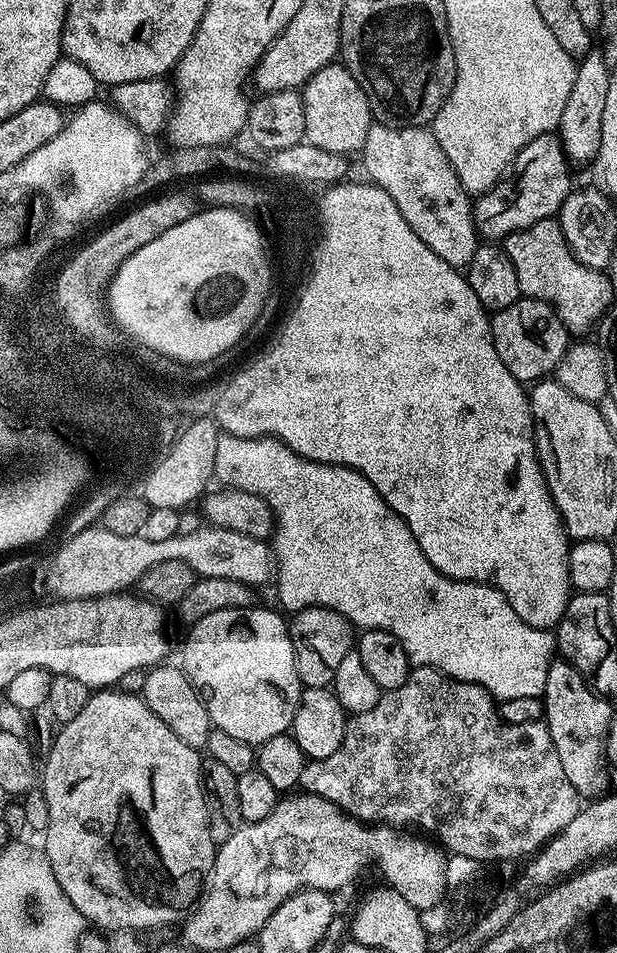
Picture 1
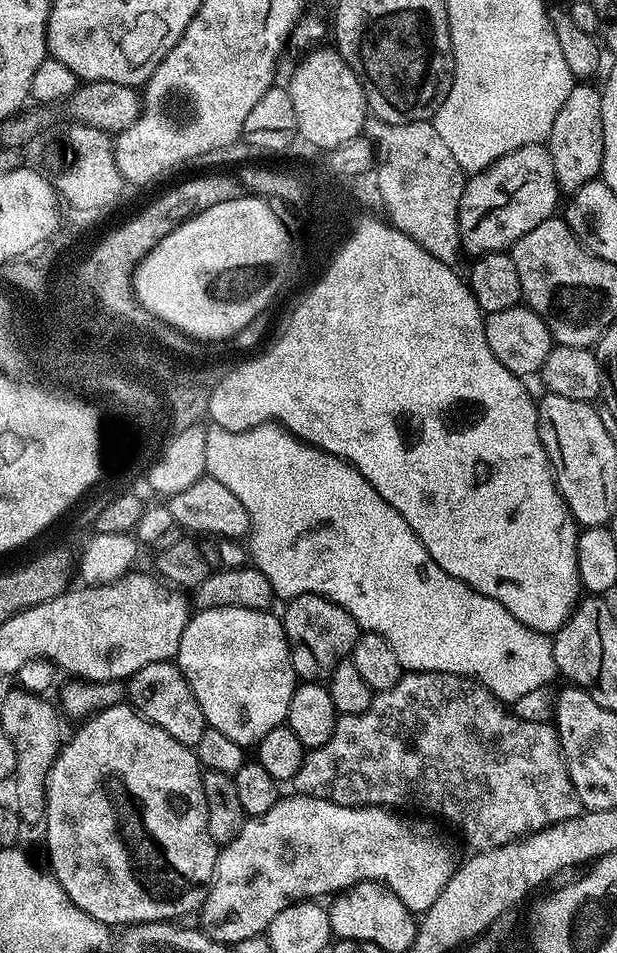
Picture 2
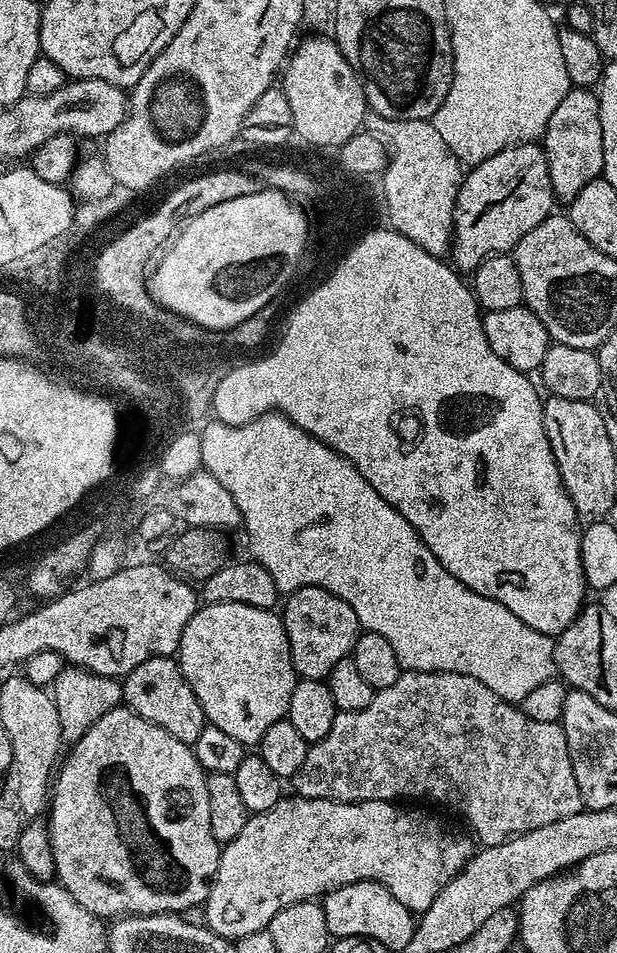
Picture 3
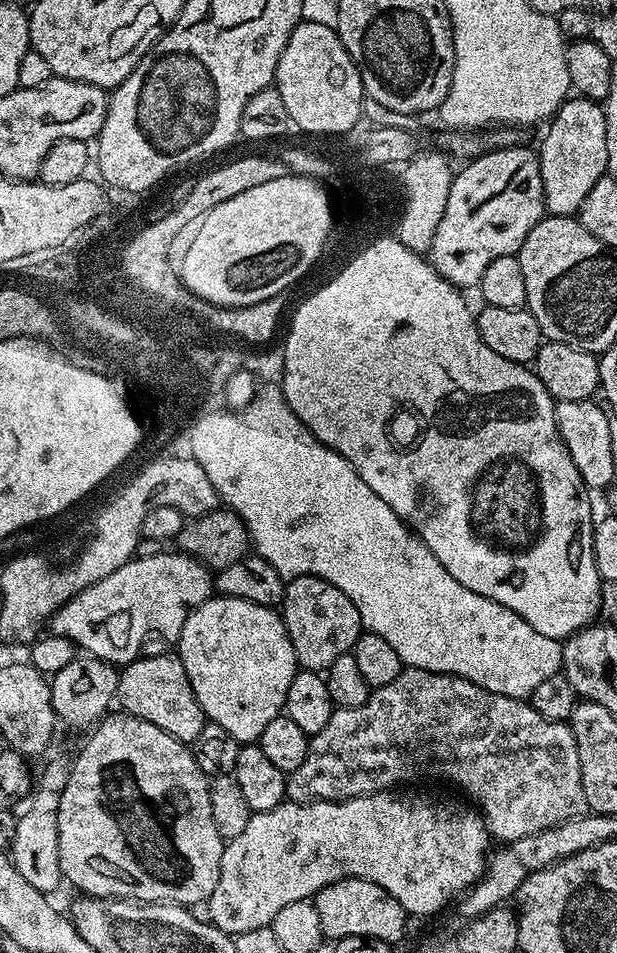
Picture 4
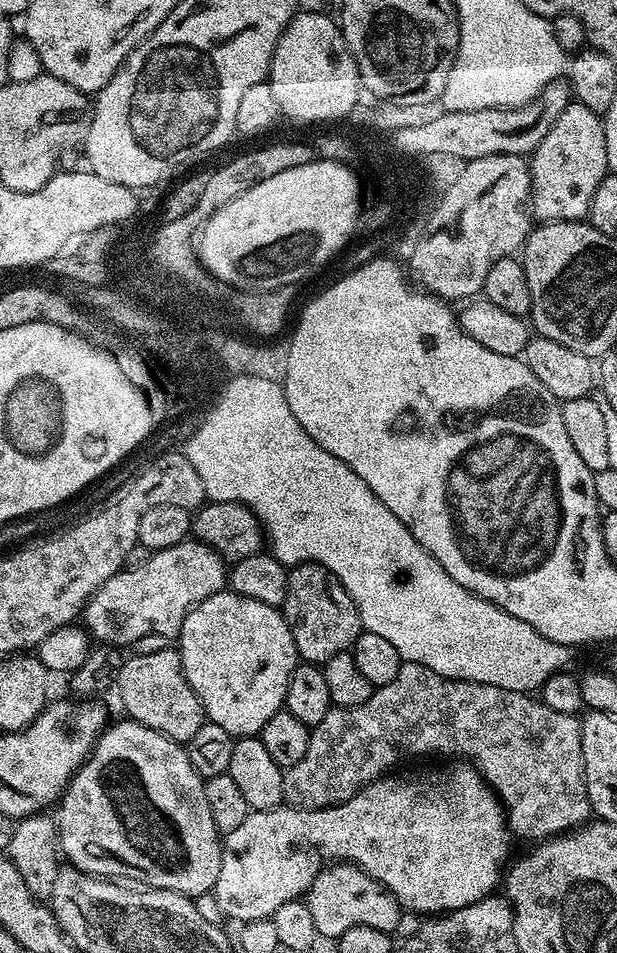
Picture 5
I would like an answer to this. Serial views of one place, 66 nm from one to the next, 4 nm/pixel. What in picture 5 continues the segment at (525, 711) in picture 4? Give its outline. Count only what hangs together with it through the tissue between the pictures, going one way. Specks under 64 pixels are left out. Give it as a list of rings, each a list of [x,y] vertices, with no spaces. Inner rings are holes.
[[[401,663],[398,678],[394,682],[386,682],[386,686],[375,689],[373,694],[362,706],[353,708],[338,708],[333,706],[310,731],[310,747],[306,749],[306,758],[298,762],[298,766],[290,766],[284,773],[284,799],[293,808],[330,808],[333,804],[341,804],[354,794],[358,794],[368,784],[379,780],[381,776],[391,773],[392,768],[400,760],[400,748],[408,756],[465,756],[467,763],[477,769],[488,782],[488,787],[499,797],[506,813],[508,826],[513,837],[525,836],[531,842],[543,842],[553,836],[559,836],[569,830],[575,830],[593,815],[592,803],[588,801],[588,791],[584,781],[584,763],[582,762],[582,734],[580,733],[580,720],[570,714],[558,714],[550,710],[539,698],[533,698],[527,692],[502,690],[498,686],[486,686],[478,682],[466,682],[446,678],[442,674],[434,674],[426,666]]]

